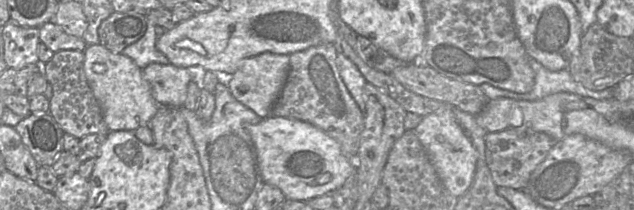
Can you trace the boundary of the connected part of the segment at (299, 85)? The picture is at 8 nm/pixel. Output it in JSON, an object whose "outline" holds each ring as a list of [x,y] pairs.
{"outline":[[[332,43],[291,54],[287,80],[270,116],[295,119],[317,127],[339,143],[347,158],[355,161],[364,125],[363,113],[339,74],[337,55],[337,48]]]}

